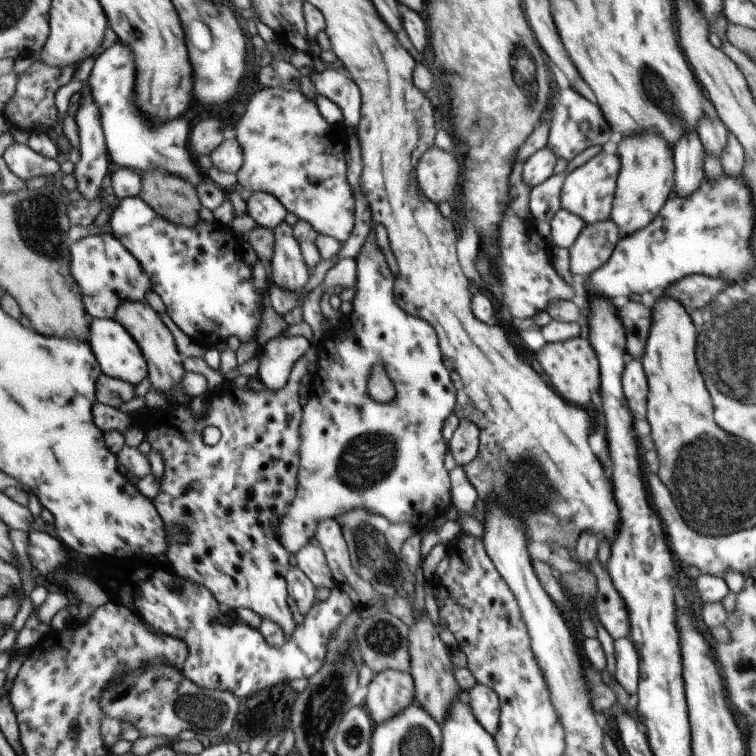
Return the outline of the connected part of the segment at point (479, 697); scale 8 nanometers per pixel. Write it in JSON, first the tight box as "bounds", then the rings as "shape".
{"bounds":[465,683,499,734],"shape":[[[476,683],[465,692],[467,702],[472,708],[473,716],[483,726],[485,732],[495,734],[498,728],[499,700],[495,692]]]}

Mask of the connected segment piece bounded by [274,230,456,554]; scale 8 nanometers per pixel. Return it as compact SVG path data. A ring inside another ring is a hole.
M371 230L364 240L360 252L354 259L356 273L356 286L354 288L356 290L352 300L351 314L344 316L337 325L323 332L314 351L312 351L311 359L315 362L315 372L307 387L308 394L304 400L305 403L301 406L299 472L297 472L296 476L296 495L291 506L284 513L284 517L274 527L276 538L288 550L289 554L297 553L301 548L304 548L308 544L308 540L314 536L318 524L321 524L323 520L327 520L327 518L333 519L337 514L343 514L343 512L349 512L349 510L355 510L355 508L367 508L373 514L384 517L391 523L397 523L399 520L403 520L403 514L409 514L413 510L423 512L423 514L431 514L431 520L439 518L439 516L443 516L447 512L447 508L451 504L451 500L449 500L449 476L447 476L447 472L443 468L443 454L445 454L447 442L443 442L441 435L443 422L449 414L453 413L456 402L456 390L452 384L451 371L444 365L443 354L439 354L439 338L436 337L436 332L431 328L431 325L420 317L413 318L411 314L405 313L399 305L395 304L393 276L391 276L391 272L389 272L389 268L387 268L387 264L383 260L381 250L377 247L376 237L377 234L375 234L374 230ZM371 362L373 364L375 362L383 362L385 364L385 372L387 372L387 376L393 382L395 398L389 404L377 404L377 402L369 400L369 396L367 396L367 376L370 377L371 370L373 370Z

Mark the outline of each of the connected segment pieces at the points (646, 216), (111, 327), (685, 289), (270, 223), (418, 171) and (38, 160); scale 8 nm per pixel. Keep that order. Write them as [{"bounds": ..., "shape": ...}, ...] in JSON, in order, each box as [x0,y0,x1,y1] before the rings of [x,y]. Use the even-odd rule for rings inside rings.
[{"bounds":[609,132,675,237],"shape":[[[657,132],[622,138],[615,148],[620,168],[609,220],[617,226],[619,237],[623,237],[648,227],[655,214],[659,214],[669,192],[675,187],[675,162],[672,160],[673,149]]]},{"bounds":[89,319,148,385],"shape":[[[91,319],[89,344],[107,377],[137,385],[148,376],[147,362],[133,337],[116,321]]]},{"bounds":[664,275,728,310],"shape":[[[688,275],[676,284],[670,285],[664,291],[665,295],[680,302],[685,308],[695,310],[709,304],[715,303],[717,294],[728,286],[722,279],[711,279],[704,275]]]},{"bounds":[246,191,289,229],"shape":[[[253,191],[246,201],[246,214],[258,227],[273,229],[277,224],[289,219],[284,207],[271,194]]]},{"bounds":[415,146,459,204],"shape":[[[431,146],[421,154],[415,166],[415,182],[423,196],[429,196],[429,200],[439,204],[454,198],[459,169],[450,152]]]},{"bounds":[3,142,62,181],"shape":[[[14,142],[3,154],[8,168],[23,181],[61,175],[62,164],[42,156],[28,144]]]}]

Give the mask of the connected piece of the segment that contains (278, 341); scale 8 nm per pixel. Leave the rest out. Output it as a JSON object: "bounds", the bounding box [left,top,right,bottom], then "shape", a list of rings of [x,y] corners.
{"bounds":[256,336,309,391],"shape":[[[280,336],[268,341],[256,353],[259,361],[256,378],[265,389],[277,391],[284,388],[292,368],[307,352],[307,348],[309,348],[309,342],[298,337]]]}

